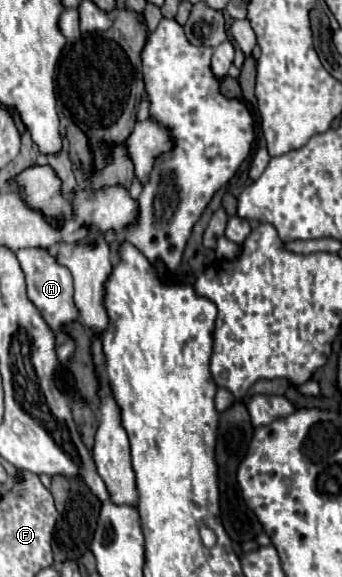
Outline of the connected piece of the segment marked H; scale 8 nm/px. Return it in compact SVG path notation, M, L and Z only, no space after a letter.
M22 248L16 252L16 258L24 270L26 286L28 286L28 298L34 302L34 306L40 310L44 320L52 326L54 332L62 330L64 322L76 320L78 310L72 300L72 274L68 268L60 266L52 254L44 248Z

